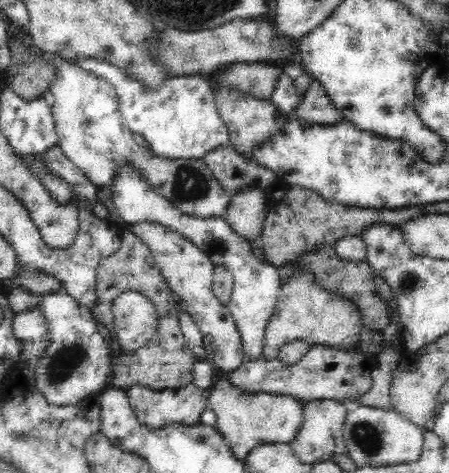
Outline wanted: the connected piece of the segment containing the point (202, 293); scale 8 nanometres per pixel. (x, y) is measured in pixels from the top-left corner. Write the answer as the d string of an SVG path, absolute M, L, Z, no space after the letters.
M143 221L126 226L149 248L169 288L181 296L182 304L199 327L207 357L218 370L235 370L245 360L241 350L241 335L228 307L225 307L212 289L215 265L209 255L178 234L157 222Z

